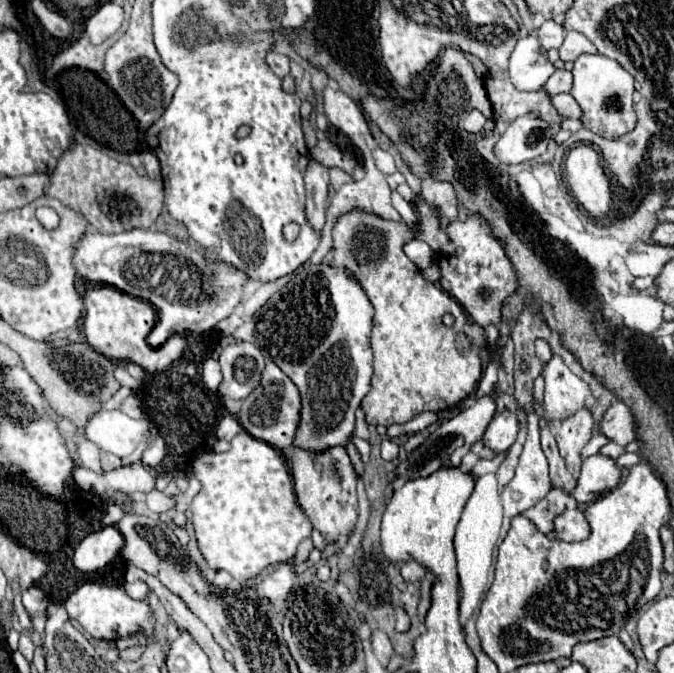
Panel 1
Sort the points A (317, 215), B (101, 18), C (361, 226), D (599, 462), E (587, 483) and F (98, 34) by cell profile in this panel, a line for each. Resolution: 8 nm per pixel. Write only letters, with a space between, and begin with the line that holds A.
A
B F
C
D E

